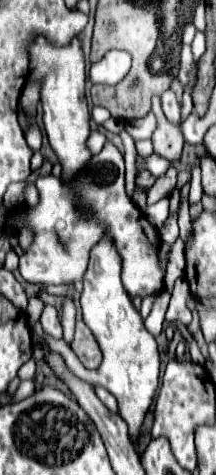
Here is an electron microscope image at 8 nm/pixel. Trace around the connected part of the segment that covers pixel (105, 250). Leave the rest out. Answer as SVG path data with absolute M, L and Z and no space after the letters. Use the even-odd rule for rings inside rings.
M100 241L92 249L90 265L88 265L88 271L84 275L84 291L80 297L84 323L94 333L94 337L100 345L100 351L104 355L104 361L98 369L87 370L64 339L55 340L46 335L40 322L33 326L33 330L40 339L45 341L50 351L54 351L64 358L66 365L75 375L82 377L88 383L92 383L94 387L102 385L104 389L108 389L116 397L118 409L122 411L120 417L128 423L130 439L134 441L134 447L138 451L140 427L142 427L142 421L144 421L148 407L154 401L154 393L158 389L160 353L158 353L156 339L146 331L140 313L132 307L132 301L126 295L126 289L122 287L122 281L120 281L120 269L122 269L120 263L122 261L120 261L120 255L114 251L116 251L116 247L112 241Z

